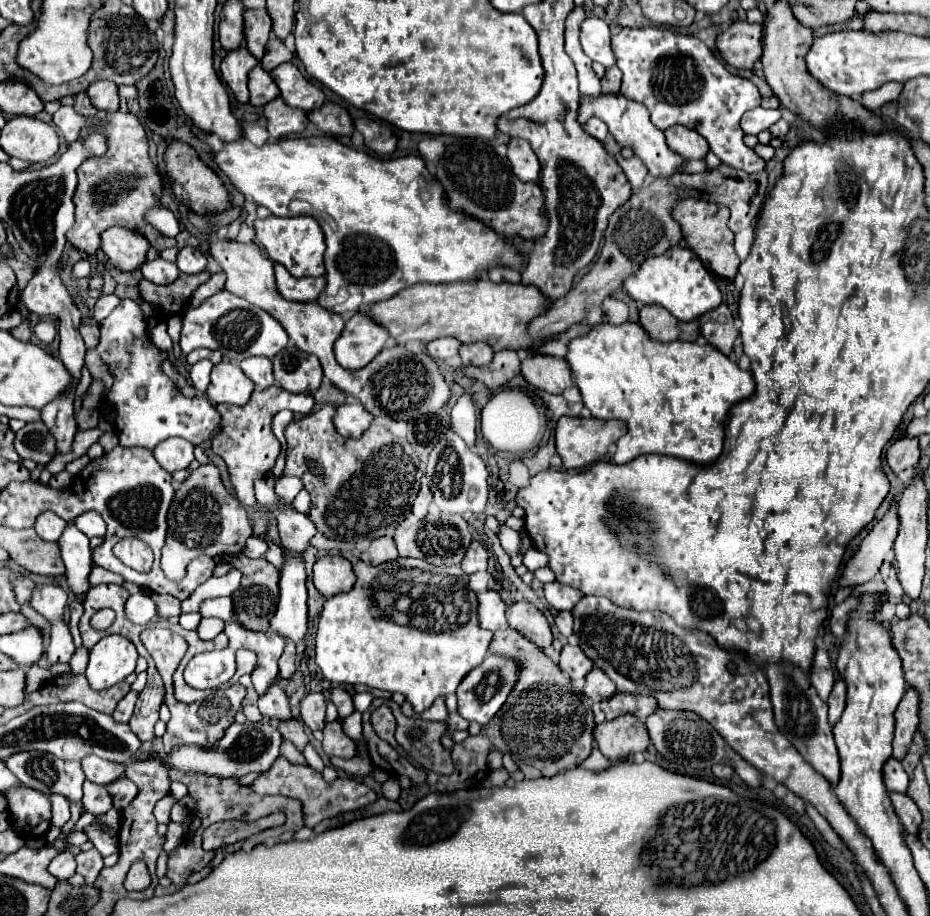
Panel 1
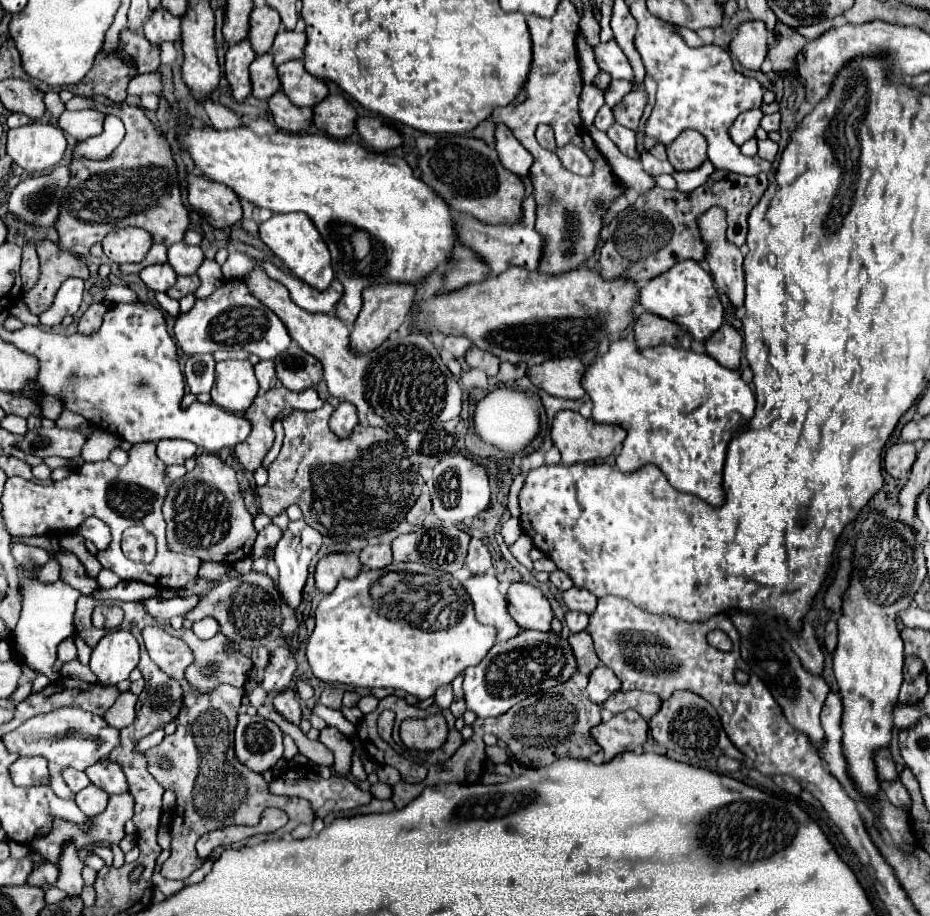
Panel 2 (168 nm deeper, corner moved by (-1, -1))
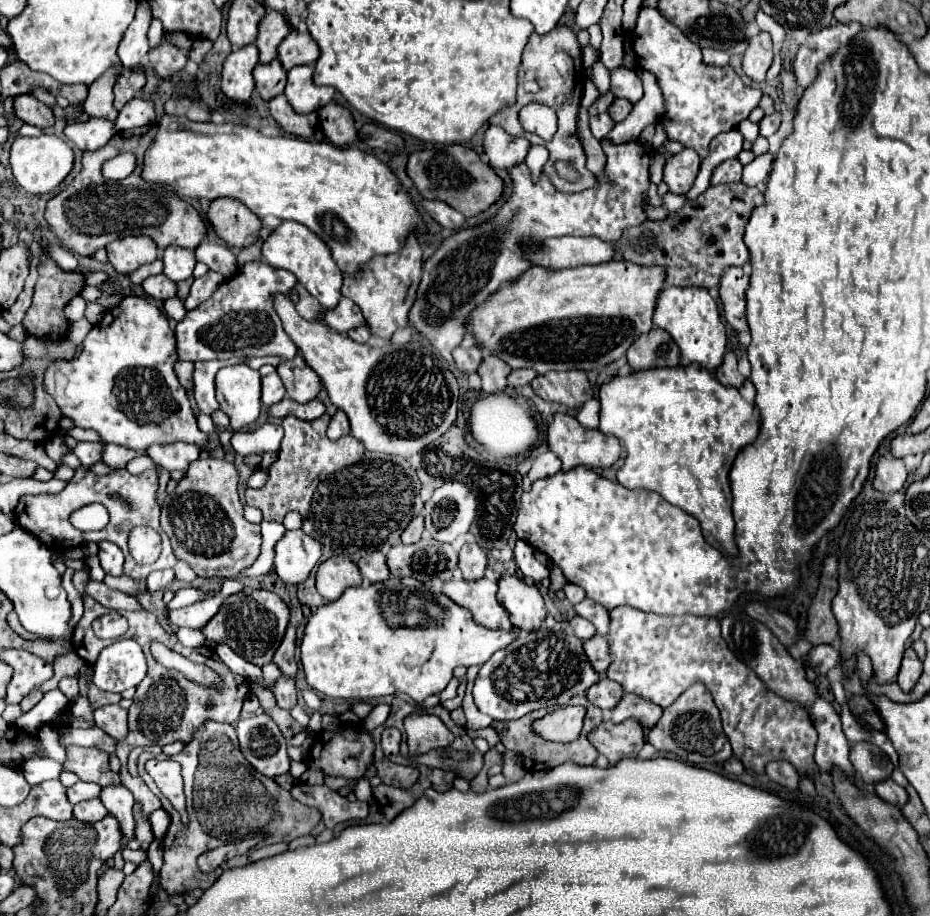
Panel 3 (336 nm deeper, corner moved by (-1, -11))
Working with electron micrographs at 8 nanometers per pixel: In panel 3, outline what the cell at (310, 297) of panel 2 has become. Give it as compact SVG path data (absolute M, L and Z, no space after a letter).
M345 296L339 300L339 304L333 310L323 310L323 320L329 328L333 328L337 332L347 332L355 326L365 324L359 306Z

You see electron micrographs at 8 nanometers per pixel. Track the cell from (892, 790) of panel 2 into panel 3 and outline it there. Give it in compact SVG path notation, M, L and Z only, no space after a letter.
M891 778L875 784L875 792L877 792L877 796L881 800L885 800L887 804L895 804L897 808L903 808L903 804L907 804L907 792L905 792L905 788L901 788Z

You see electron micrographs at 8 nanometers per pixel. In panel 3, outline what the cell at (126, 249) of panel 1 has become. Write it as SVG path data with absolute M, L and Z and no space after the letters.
M127 236L111 242L107 256L119 274L131 274L139 266L157 260L159 250L149 236Z

